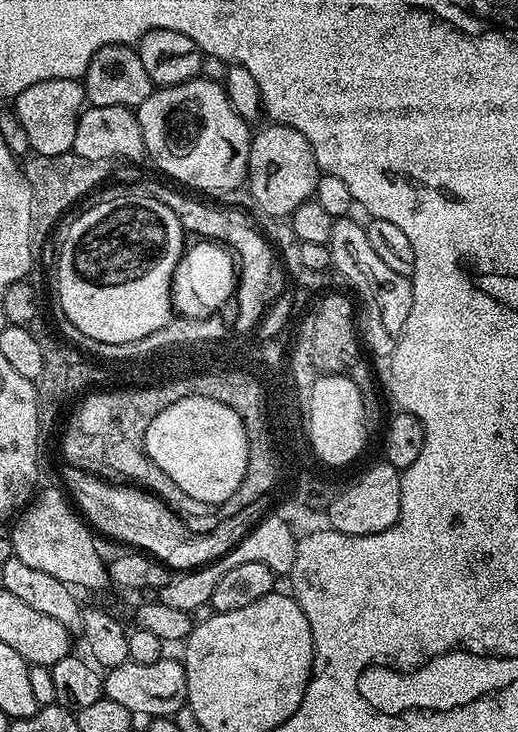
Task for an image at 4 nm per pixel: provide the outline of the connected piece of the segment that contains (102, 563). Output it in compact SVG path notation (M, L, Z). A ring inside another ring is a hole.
M57 488L39 489L13 523L13 555L26 566L45 571L63 584L75 587L81 585L88 590L109 587L108 564L94 542L95 535L91 527L71 504L65 491Z

